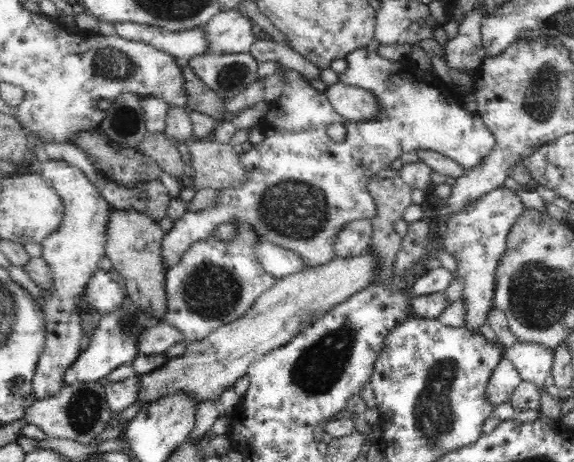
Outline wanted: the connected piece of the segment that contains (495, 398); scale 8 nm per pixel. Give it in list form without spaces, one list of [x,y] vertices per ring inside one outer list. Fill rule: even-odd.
[[[503,357],[494,369],[486,387],[490,404],[497,407],[504,401],[509,401],[513,391],[522,380],[516,366],[508,358]]]

